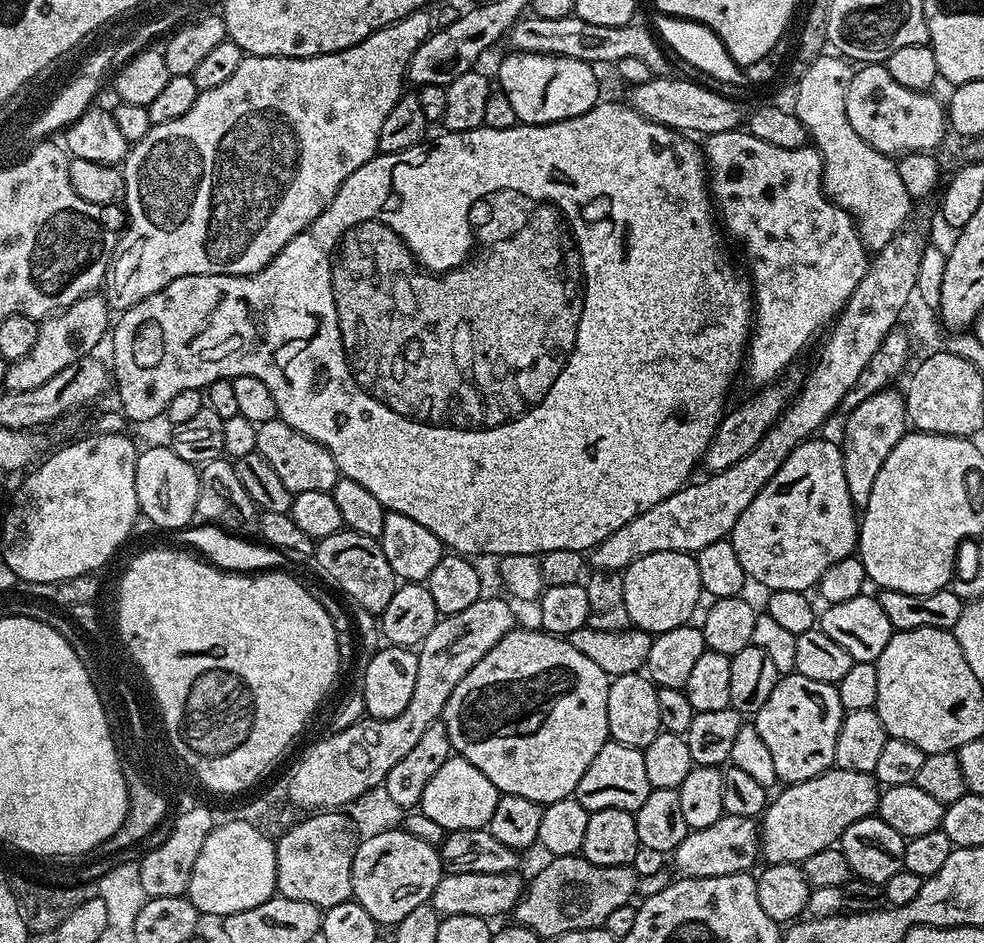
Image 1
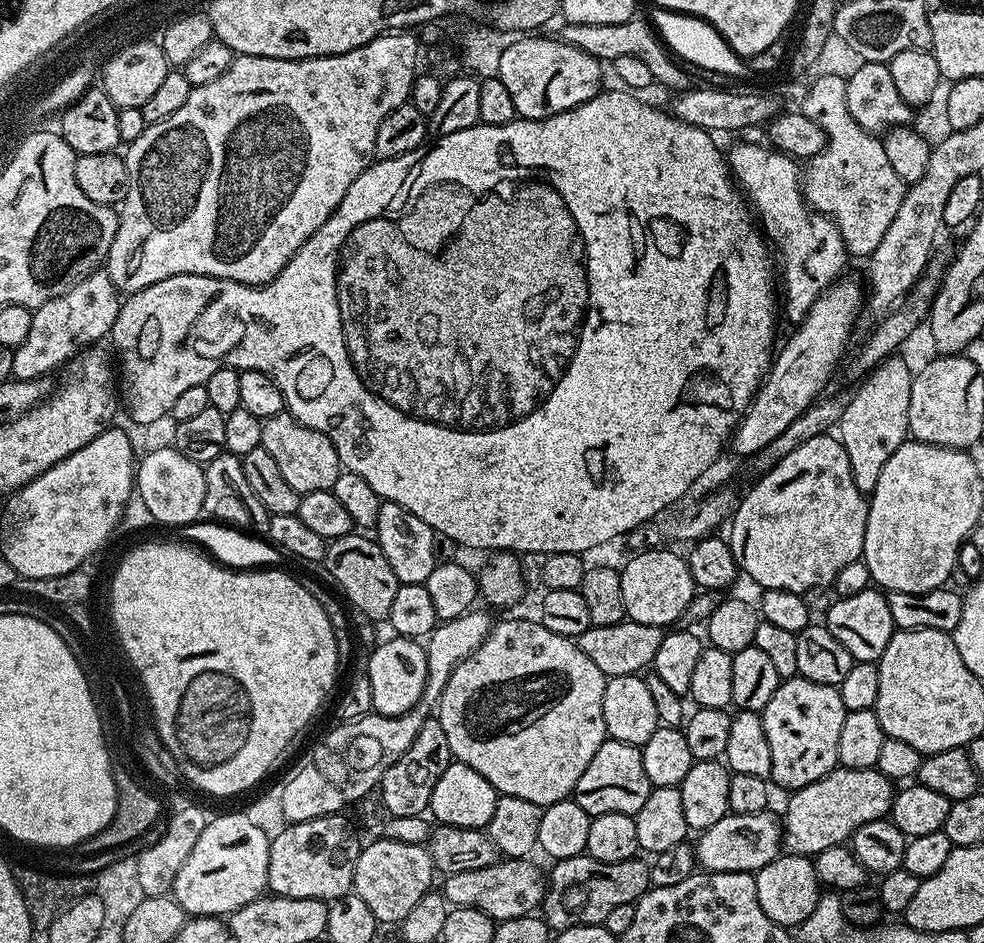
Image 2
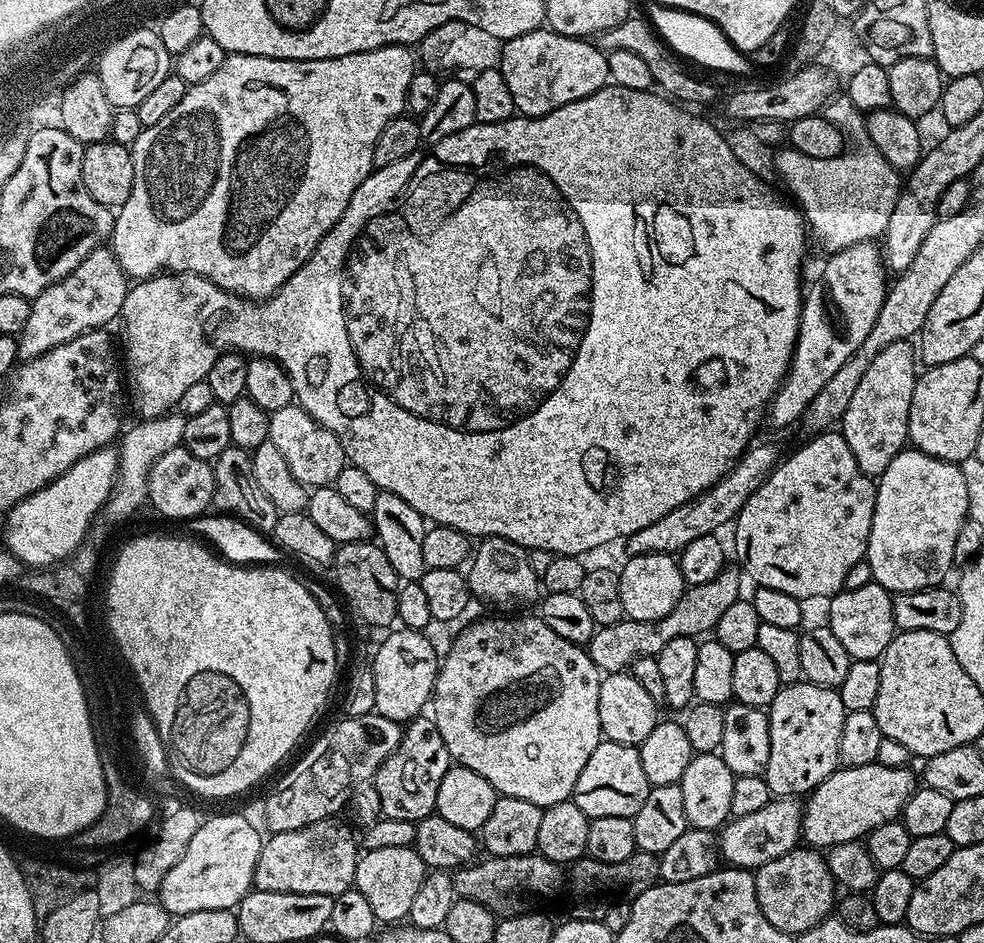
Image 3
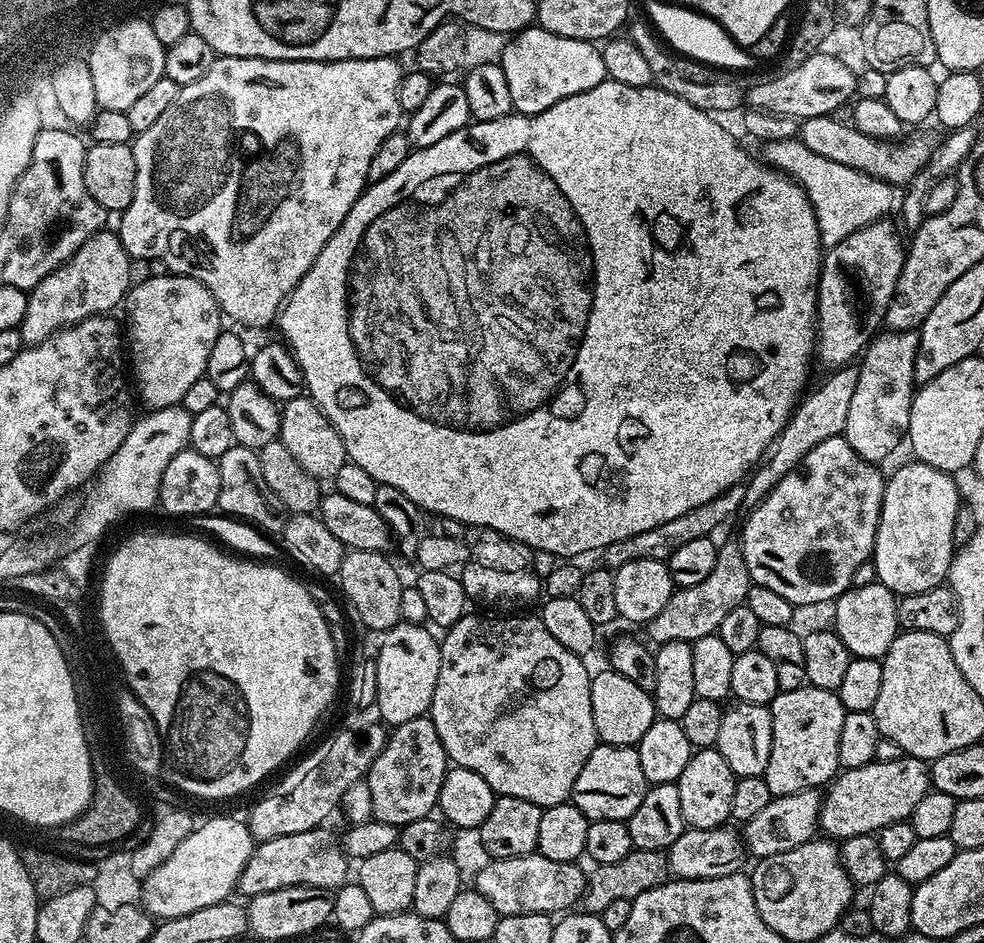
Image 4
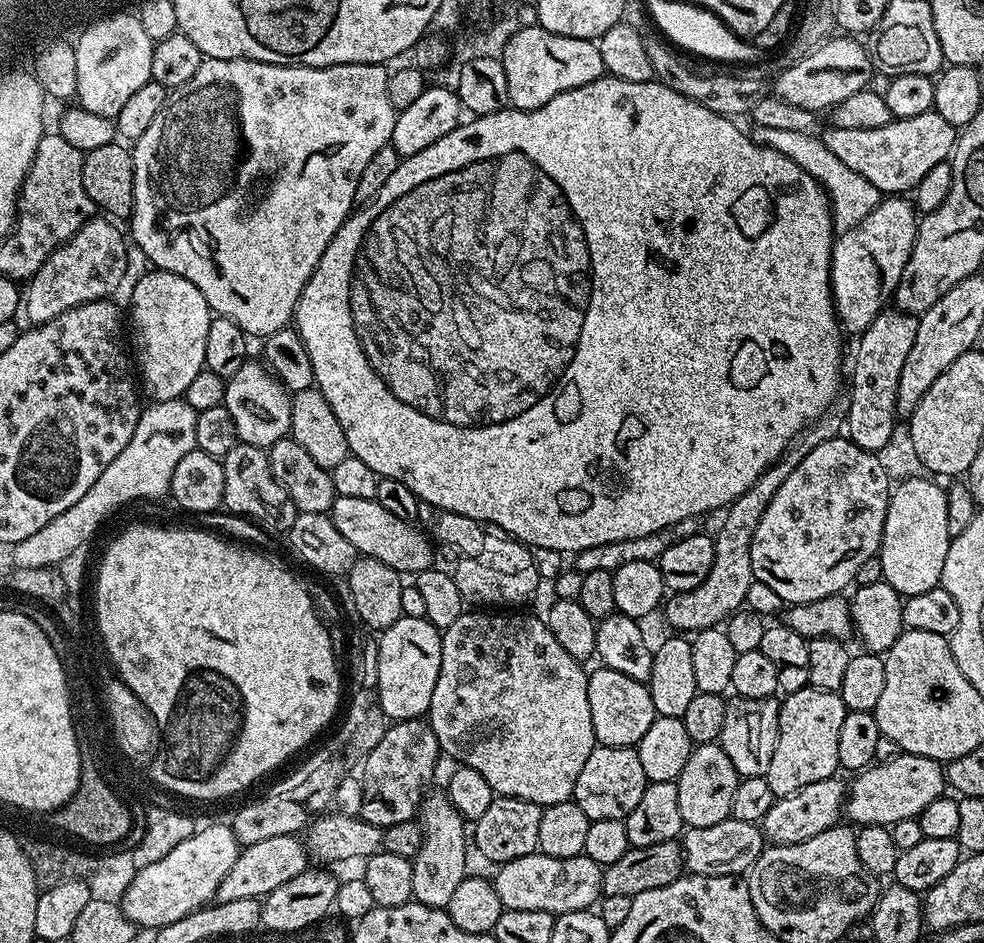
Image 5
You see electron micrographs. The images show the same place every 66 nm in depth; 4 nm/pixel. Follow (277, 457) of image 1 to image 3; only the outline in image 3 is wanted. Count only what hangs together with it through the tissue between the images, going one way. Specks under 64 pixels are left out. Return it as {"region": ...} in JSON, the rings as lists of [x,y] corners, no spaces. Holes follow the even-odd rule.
{"region":[[[295,402],[270,413],[267,439],[274,442],[274,446],[278,446],[278,454],[286,458],[290,474],[294,474],[294,478],[298,478],[298,482],[302,482],[309,490],[335,485],[338,474],[342,474],[346,467],[342,442],[338,442],[329,428],[319,424],[304,407]]]}

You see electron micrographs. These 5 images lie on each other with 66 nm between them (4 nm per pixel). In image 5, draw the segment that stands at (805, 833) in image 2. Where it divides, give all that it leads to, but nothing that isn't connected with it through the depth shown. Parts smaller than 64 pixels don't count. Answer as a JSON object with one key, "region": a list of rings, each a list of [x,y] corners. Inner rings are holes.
{"region":[[[901,752],[898,758],[881,764],[873,763],[855,777],[846,792],[846,816],[857,825],[891,826],[903,819],[917,819],[930,802],[946,792],[946,768],[941,761],[918,754]]]}

